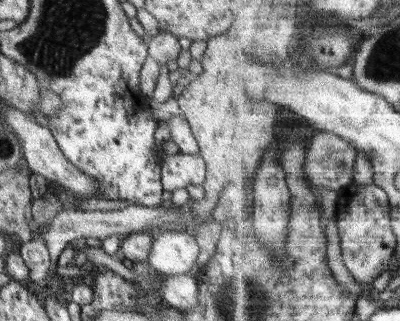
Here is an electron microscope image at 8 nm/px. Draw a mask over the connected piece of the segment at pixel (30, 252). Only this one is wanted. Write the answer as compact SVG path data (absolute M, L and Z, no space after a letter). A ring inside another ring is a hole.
M32 234L32 239L22 244L19 253L28 267L29 281L44 284L51 269L47 242L39 234Z

